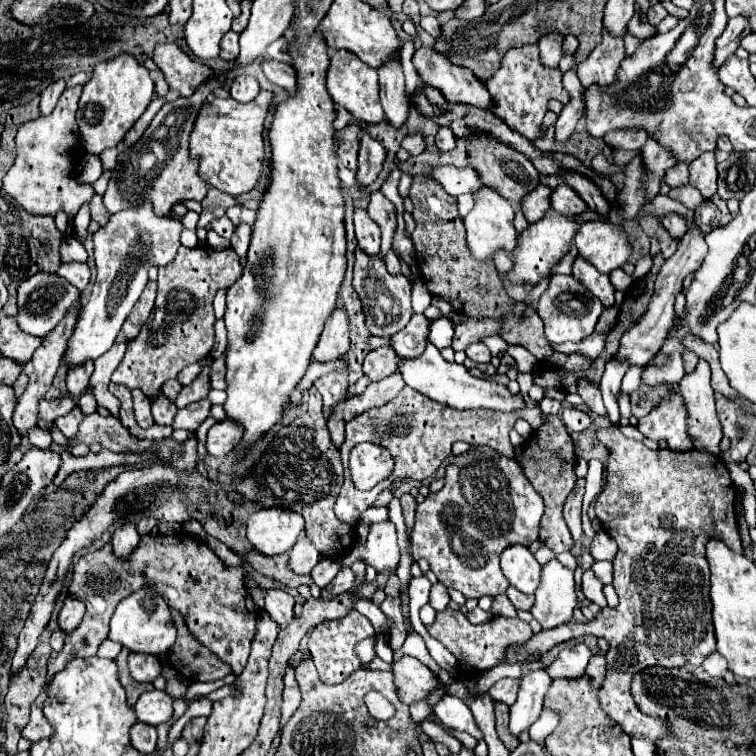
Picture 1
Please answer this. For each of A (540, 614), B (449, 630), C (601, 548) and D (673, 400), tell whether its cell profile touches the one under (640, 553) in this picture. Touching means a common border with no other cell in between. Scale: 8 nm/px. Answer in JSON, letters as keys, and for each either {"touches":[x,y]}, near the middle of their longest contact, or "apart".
{"A":{"touches":[557,626]},"B":{"touches":[517,646]},"C":{"touches":[614,542]},"D":{"touches":[679,450]}}

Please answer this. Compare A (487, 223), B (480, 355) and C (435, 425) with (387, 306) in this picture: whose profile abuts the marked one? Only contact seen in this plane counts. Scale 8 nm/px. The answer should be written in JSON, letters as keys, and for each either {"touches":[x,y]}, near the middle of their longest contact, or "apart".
{"A":"apart","B":"apart","C":"apart"}

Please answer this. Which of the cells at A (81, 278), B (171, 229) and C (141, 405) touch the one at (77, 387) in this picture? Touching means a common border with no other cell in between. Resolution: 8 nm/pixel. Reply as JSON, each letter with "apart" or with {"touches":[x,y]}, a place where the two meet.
{"A":"apart","B":{"touches":[80,365]},"C":"apart"}

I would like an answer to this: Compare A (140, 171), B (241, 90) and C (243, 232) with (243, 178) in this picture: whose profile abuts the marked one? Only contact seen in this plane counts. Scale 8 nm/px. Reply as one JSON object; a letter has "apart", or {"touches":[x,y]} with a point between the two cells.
{"A":{"touches":[188,145]},"B":{"touches":[246,101]},"C":"apart"}

